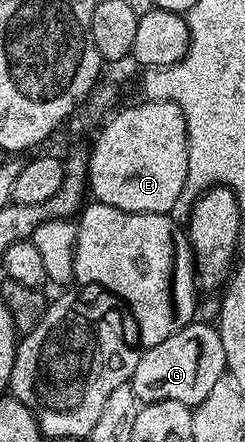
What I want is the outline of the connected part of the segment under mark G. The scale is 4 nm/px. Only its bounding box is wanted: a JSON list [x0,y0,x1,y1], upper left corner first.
[131,322,226,409]

